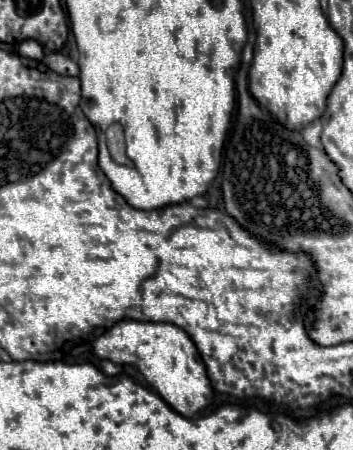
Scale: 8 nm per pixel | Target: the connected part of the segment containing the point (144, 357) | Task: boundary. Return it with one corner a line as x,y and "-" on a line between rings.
122,320
96,342
92,342
91,348
98,358
112,360
114,364
136,366
146,382
162,396
162,400
166,400
178,414
186,418
200,414
214,404
214,388
204,362
190,336
174,324

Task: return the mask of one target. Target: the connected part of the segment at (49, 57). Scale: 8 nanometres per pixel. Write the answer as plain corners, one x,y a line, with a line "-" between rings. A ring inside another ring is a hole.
56,52
46,54
46,56
44,56
44,64
46,64
50,70
54,70
54,72
58,72
58,74
62,74
62,76
78,76
78,66
76,66
76,62
72,62
70,58
66,58
66,56
62,56
62,54
56,54

